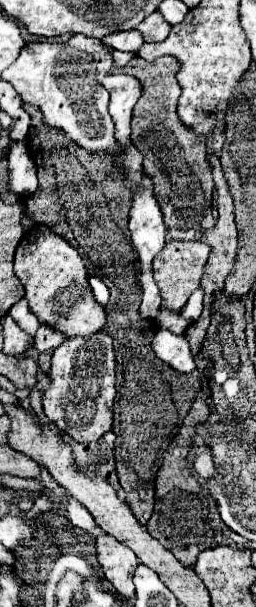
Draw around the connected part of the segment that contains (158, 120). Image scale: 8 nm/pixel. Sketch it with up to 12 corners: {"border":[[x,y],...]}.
{"border":[[134,57],[132,143],[166,227],[198,227],[214,181],[176,115],[180,65]]}

